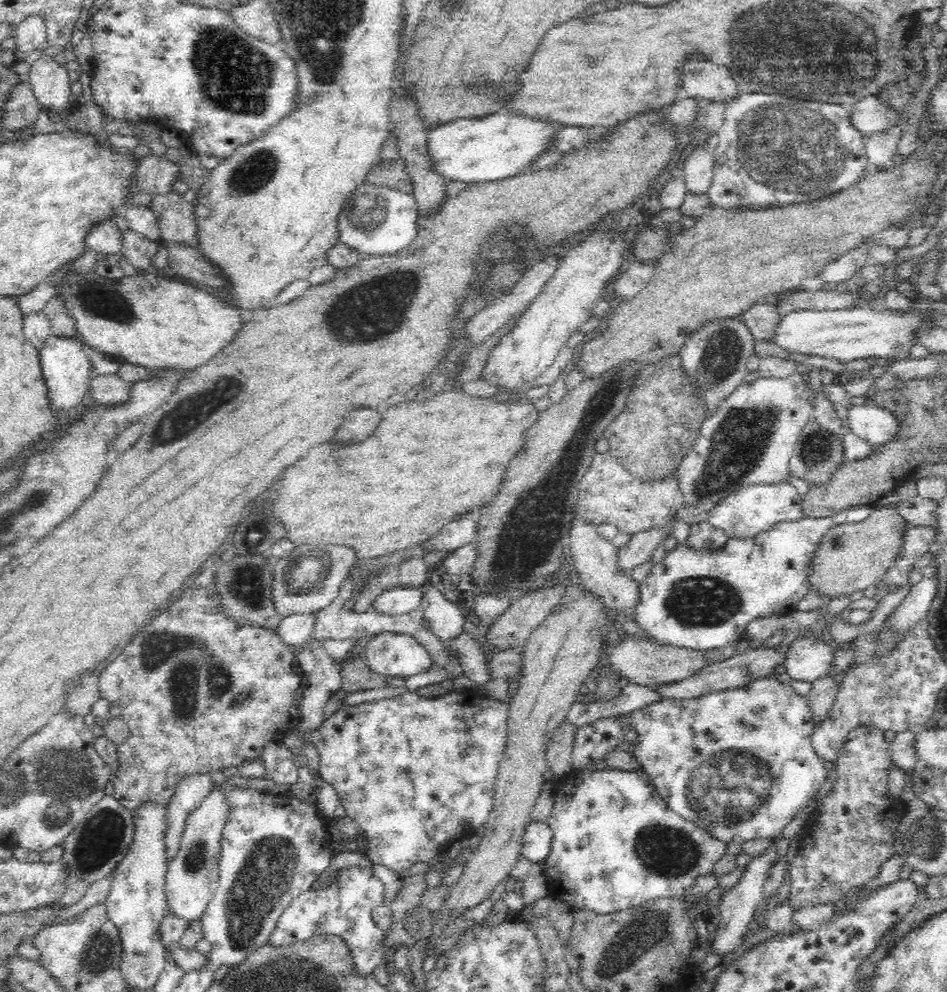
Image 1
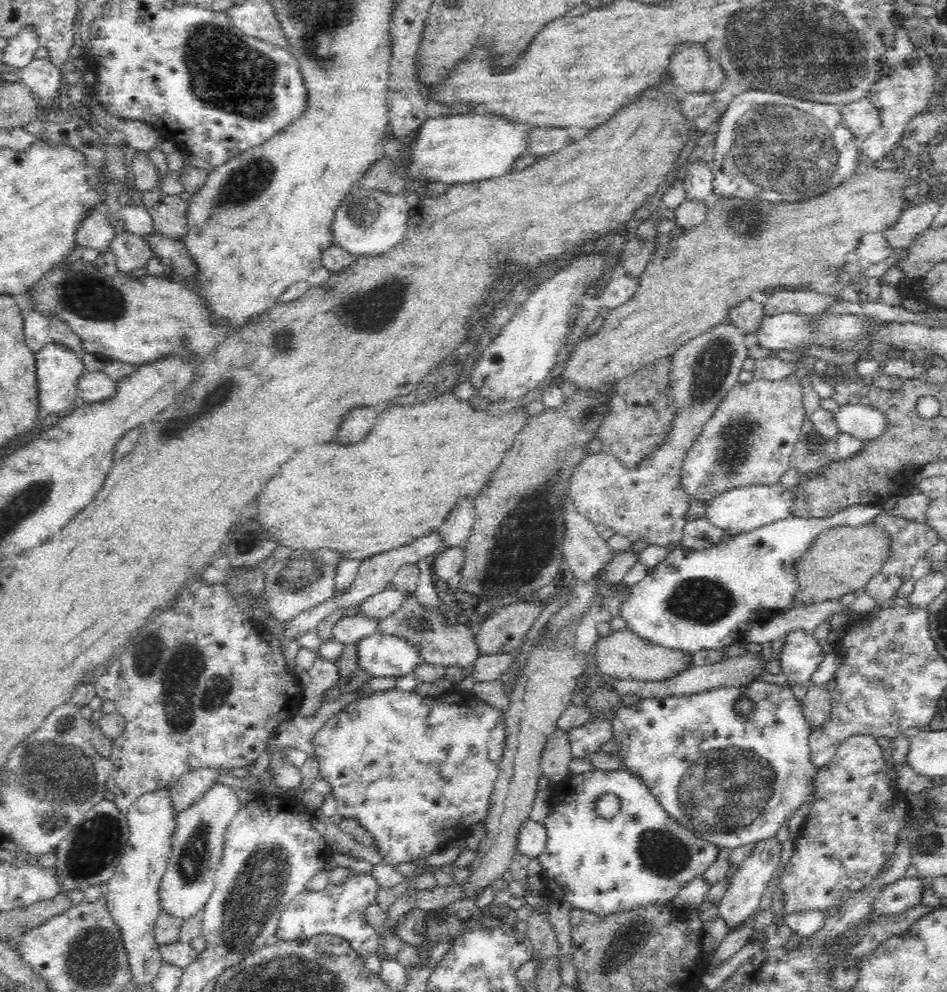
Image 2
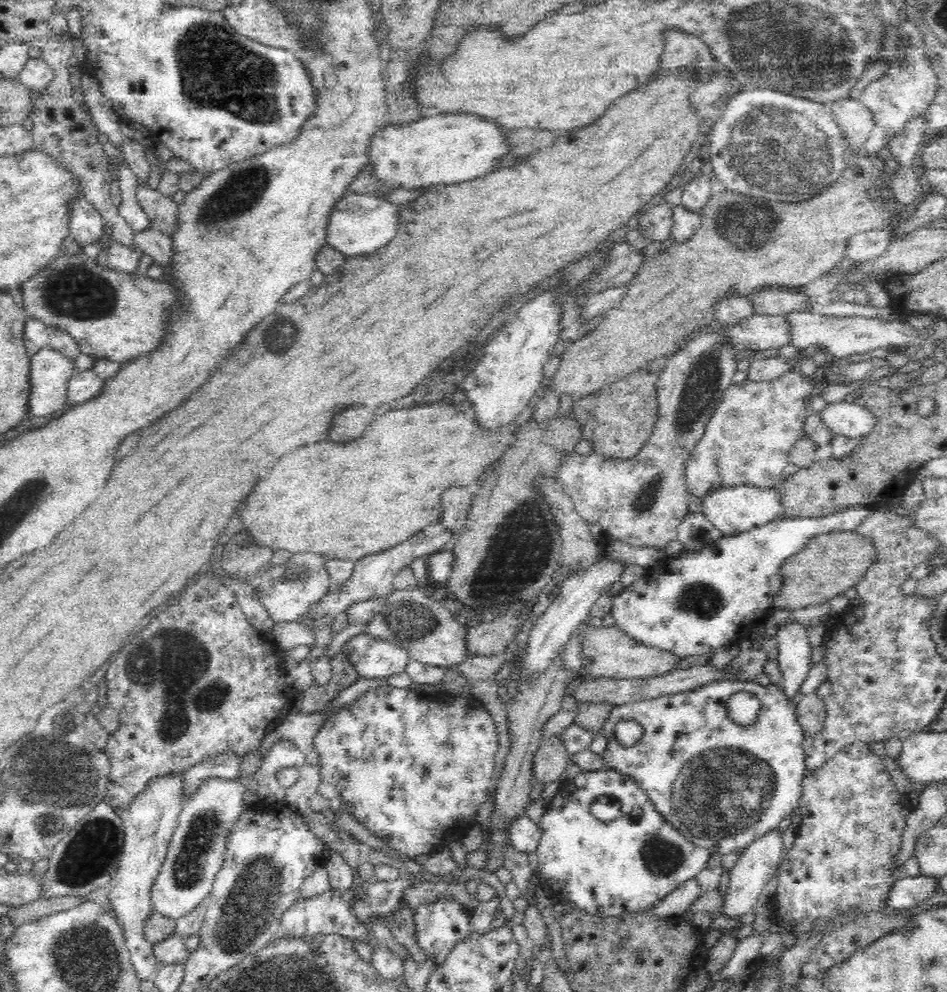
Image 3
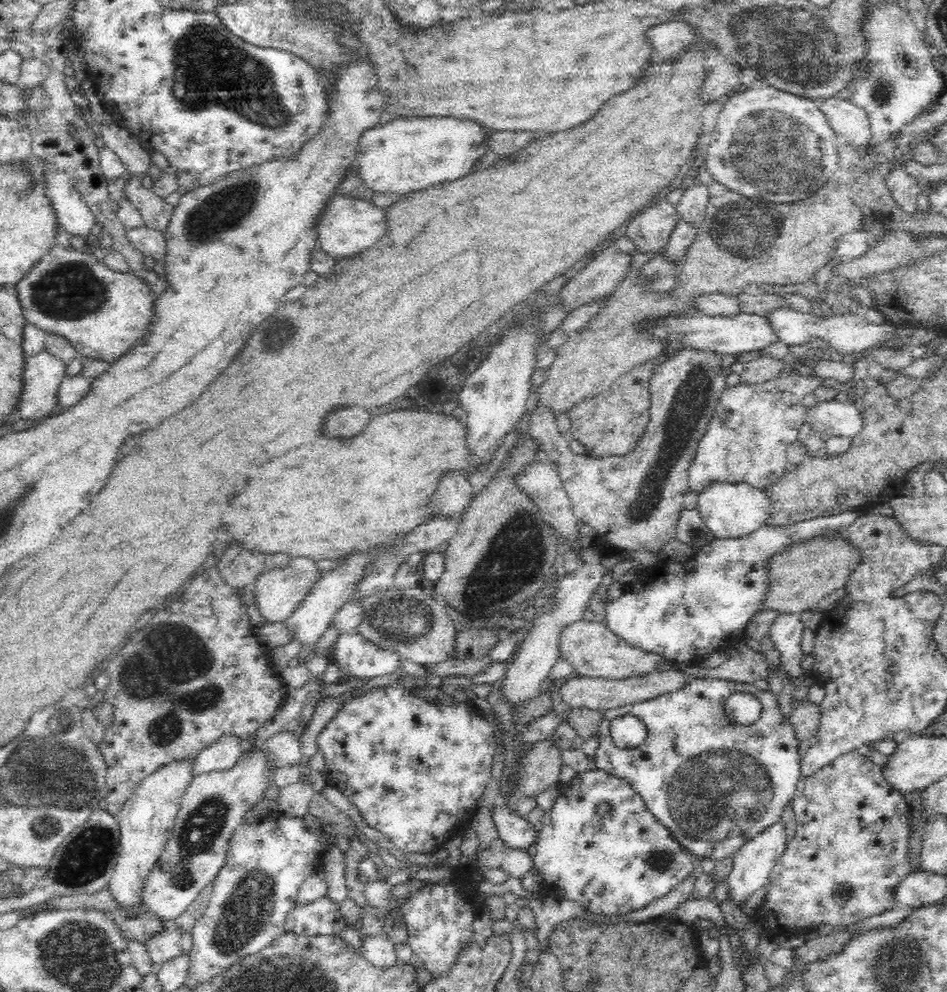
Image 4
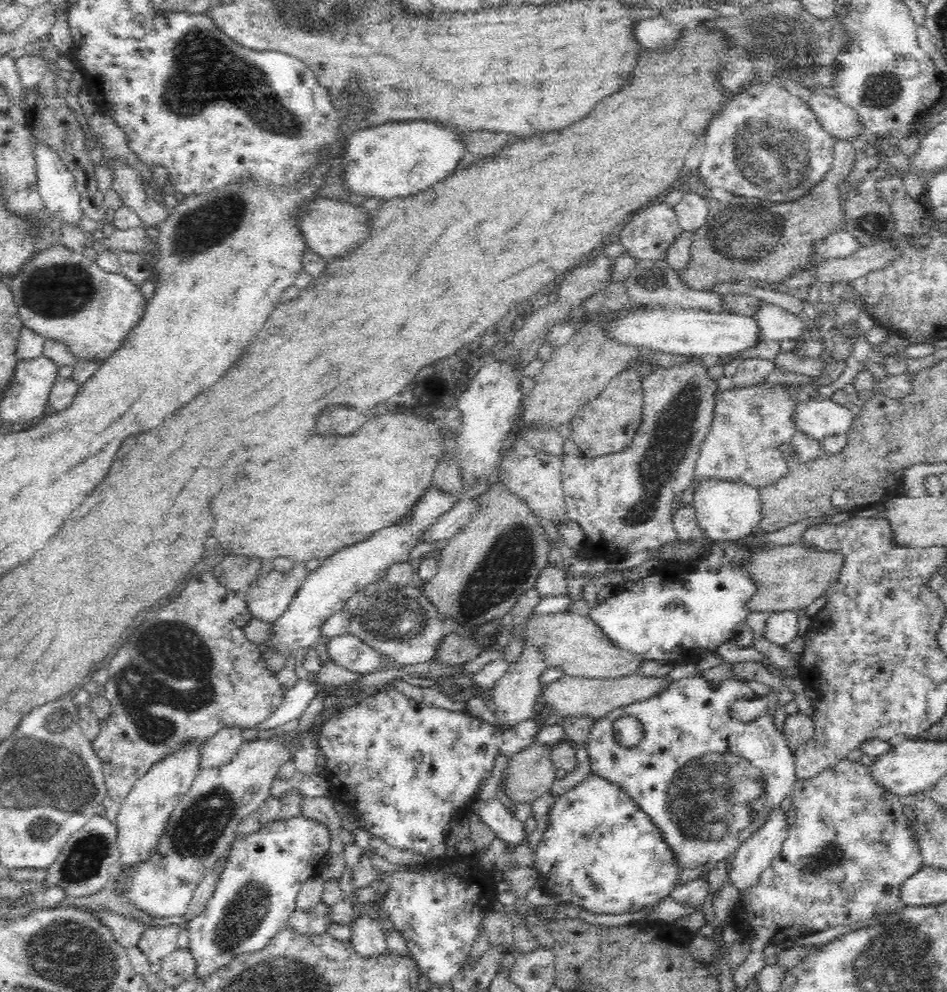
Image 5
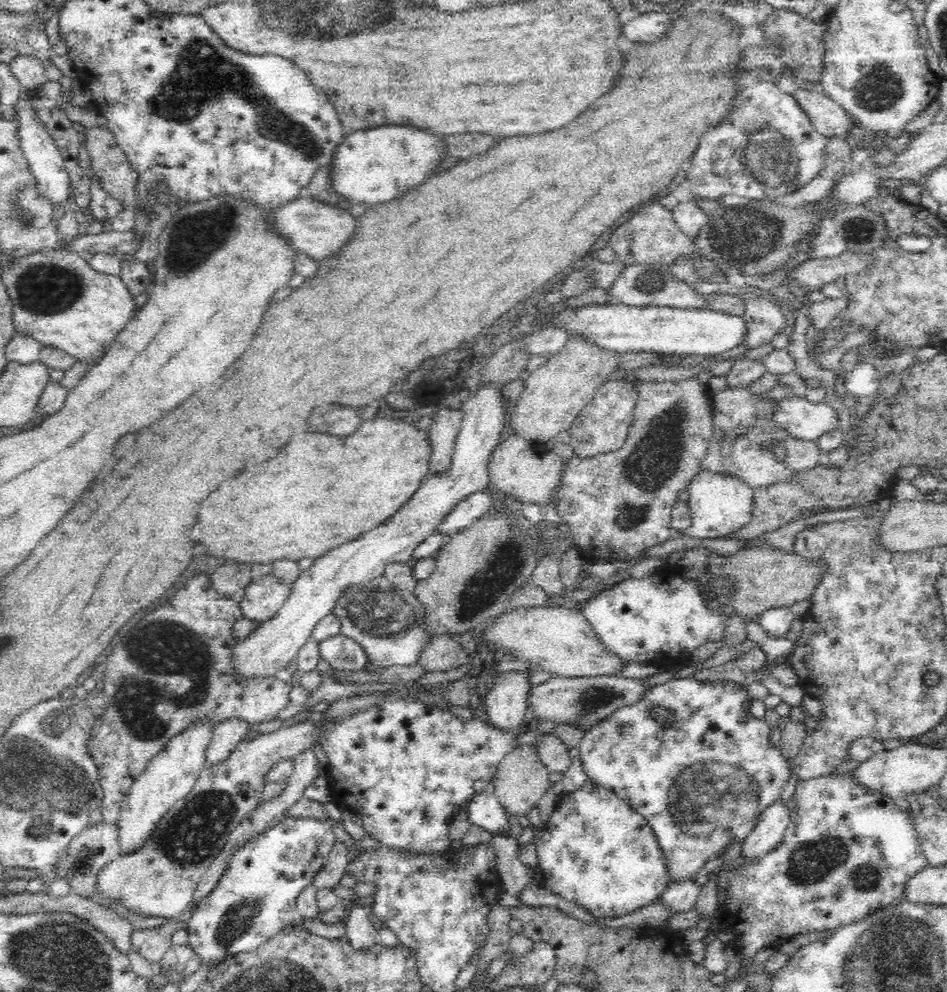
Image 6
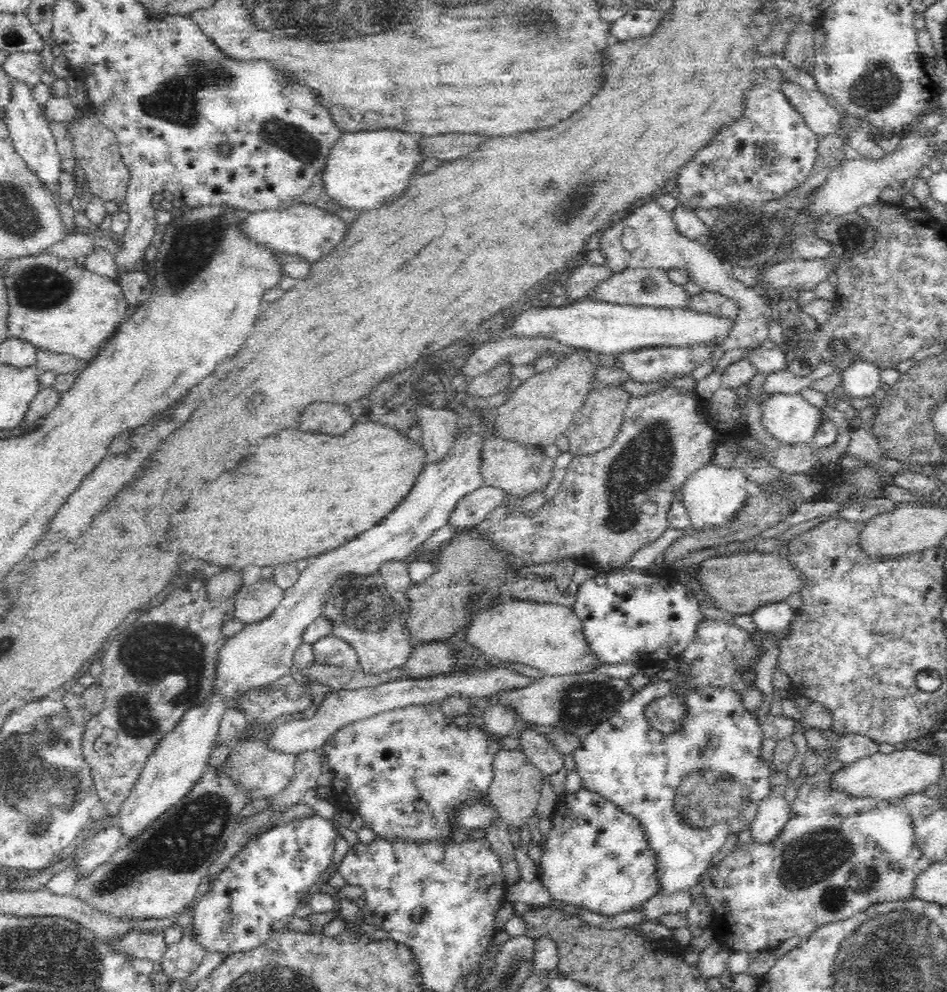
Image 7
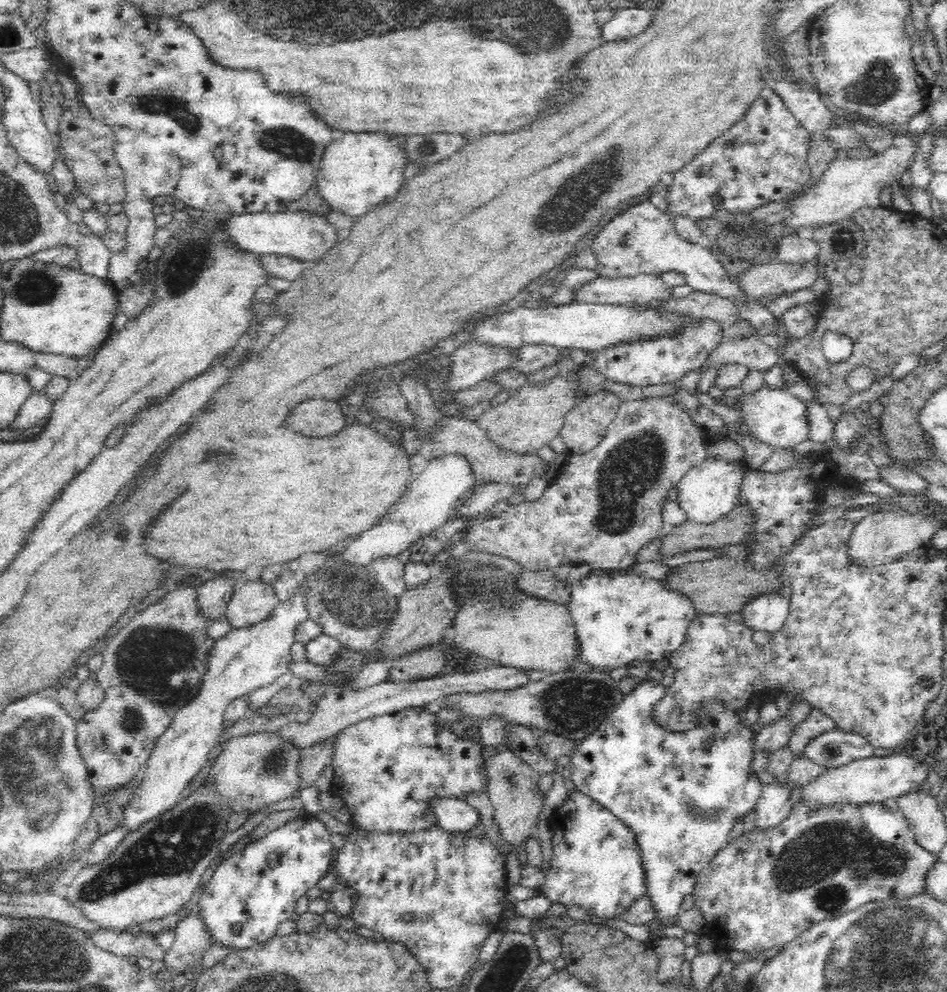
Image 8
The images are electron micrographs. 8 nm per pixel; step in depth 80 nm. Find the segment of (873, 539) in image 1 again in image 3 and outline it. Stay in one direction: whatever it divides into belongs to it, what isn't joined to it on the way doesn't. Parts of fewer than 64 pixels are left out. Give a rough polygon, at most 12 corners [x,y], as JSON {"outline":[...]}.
{"outline":[[819,534],[784,564],[778,609],[830,601],[878,563],[870,535]]}

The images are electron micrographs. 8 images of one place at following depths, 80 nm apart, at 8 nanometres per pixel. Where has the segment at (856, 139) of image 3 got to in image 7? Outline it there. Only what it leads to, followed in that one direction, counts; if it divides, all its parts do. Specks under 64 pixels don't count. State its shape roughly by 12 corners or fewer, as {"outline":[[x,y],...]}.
{"outline":[[780,78],[780,89],[808,127],[842,133],[842,114],[820,90]]}

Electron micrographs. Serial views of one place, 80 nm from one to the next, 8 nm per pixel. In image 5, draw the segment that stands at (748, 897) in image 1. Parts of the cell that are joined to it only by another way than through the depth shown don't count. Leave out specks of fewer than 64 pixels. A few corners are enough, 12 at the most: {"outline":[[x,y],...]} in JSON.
{"outline":[[786,813],[768,822],[732,855],[730,882],[738,893],[758,887],[780,856]]}

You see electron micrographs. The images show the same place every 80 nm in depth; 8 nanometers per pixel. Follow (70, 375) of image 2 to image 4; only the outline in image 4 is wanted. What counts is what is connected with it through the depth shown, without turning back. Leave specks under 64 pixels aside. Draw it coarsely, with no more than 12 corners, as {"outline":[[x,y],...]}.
{"outline":[[46,350],[26,357],[16,418],[59,410],[67,362]]}

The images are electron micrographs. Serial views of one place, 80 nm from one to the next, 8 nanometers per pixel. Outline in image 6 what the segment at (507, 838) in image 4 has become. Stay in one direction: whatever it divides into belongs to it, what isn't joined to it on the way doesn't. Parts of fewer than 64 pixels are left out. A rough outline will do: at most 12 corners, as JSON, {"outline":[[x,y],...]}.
{"outline":[[493,780],[467,809],[468,822],[493,834],[520,838]]}

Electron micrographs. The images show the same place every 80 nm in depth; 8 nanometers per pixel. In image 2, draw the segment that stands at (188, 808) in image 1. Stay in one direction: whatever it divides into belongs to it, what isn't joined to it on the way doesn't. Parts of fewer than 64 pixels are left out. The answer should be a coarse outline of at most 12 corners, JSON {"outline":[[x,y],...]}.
{"outline":[[228,770],[183,774],[170,793],[173,817],[198,802]]}

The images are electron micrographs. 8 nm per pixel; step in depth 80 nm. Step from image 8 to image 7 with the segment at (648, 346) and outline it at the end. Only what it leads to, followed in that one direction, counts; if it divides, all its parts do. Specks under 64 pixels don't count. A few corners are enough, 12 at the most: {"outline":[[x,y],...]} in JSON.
{"outline":[[648,348],[616,354],[644,383],[689,376],[714,348]]}

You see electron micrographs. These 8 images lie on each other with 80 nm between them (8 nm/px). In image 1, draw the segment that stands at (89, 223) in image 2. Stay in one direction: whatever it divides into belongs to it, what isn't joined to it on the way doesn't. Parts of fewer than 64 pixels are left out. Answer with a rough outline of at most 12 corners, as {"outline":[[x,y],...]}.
{"outline":[[110,220],[86,236],[99,255],[122,254],[124,231]]}

